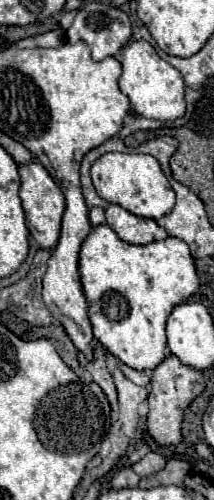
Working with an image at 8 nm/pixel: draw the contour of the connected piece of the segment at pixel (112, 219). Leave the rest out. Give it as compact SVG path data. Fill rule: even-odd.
M116 204L106 210L106 224L128 244L150 244L158 228L156 220L134 216Z

